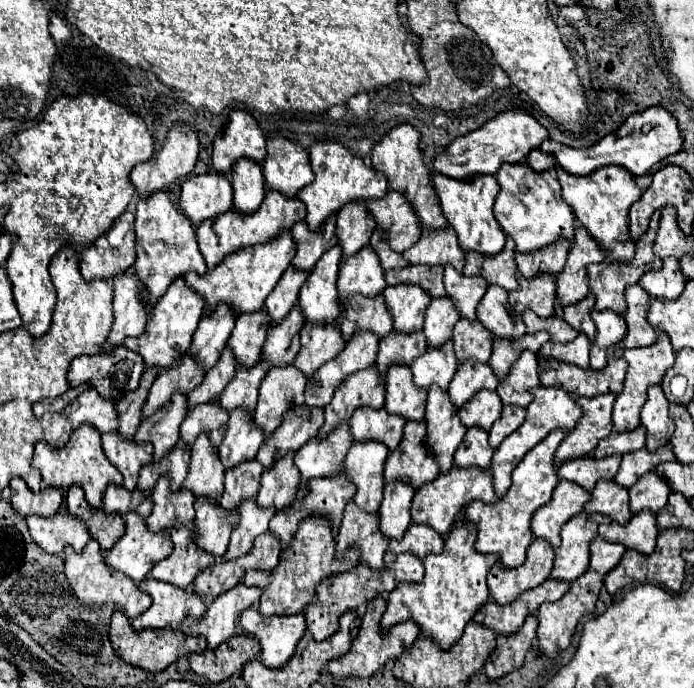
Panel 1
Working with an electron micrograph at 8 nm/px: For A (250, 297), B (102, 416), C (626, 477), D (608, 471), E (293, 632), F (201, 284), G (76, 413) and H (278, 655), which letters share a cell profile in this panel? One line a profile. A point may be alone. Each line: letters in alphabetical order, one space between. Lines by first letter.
A F
B G
C
D
E H

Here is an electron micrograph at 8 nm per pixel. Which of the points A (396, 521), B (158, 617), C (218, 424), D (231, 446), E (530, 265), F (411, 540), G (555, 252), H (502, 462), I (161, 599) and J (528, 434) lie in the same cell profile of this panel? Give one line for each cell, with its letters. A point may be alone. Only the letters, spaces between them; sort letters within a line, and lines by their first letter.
A
B I
C
D
E G
F
H J

